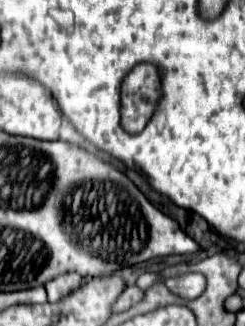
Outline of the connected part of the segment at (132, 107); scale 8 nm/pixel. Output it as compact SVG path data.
M139 63L121 85L121 125L125 131L139 133L149 123L163 97L159 69L151 63Z

